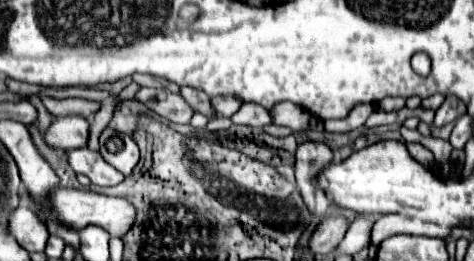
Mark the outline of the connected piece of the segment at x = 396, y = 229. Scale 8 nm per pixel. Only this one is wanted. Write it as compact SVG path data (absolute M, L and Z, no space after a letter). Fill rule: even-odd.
M394 213L382 215L374 227L372 227L372 245L380 245L386 237L398 233L406 233L406 235L418 235L418 237L438 237L438 239L446 239L450 235L450 227L446 225L436 225L436 223L422 223L416 221L412 217L400 217Z

